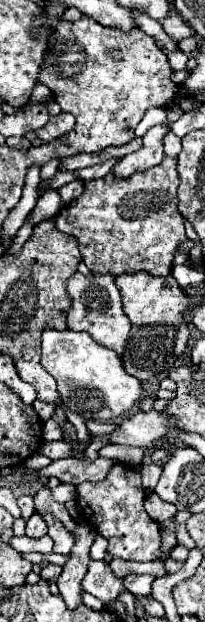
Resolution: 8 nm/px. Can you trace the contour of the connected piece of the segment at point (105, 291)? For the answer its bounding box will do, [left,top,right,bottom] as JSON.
[66,273,130,355]

